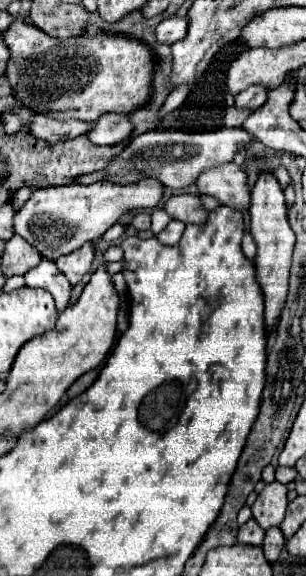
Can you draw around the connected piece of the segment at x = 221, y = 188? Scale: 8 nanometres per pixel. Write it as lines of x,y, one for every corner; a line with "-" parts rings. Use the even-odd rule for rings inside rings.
234,163
206,169
196,179
196,187
200,195
216,197
226,207
244,211
250,205
250,189
246,173

